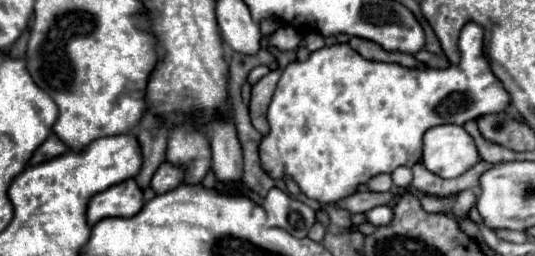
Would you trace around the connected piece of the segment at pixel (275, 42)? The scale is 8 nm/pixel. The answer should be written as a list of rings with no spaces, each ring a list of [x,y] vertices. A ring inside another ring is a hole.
[[[282,25],[268,37],[268,43],[272,47],[276,47],[278,51],[296,51],[298,43],[300,43],[300,35],[294,27]]]

